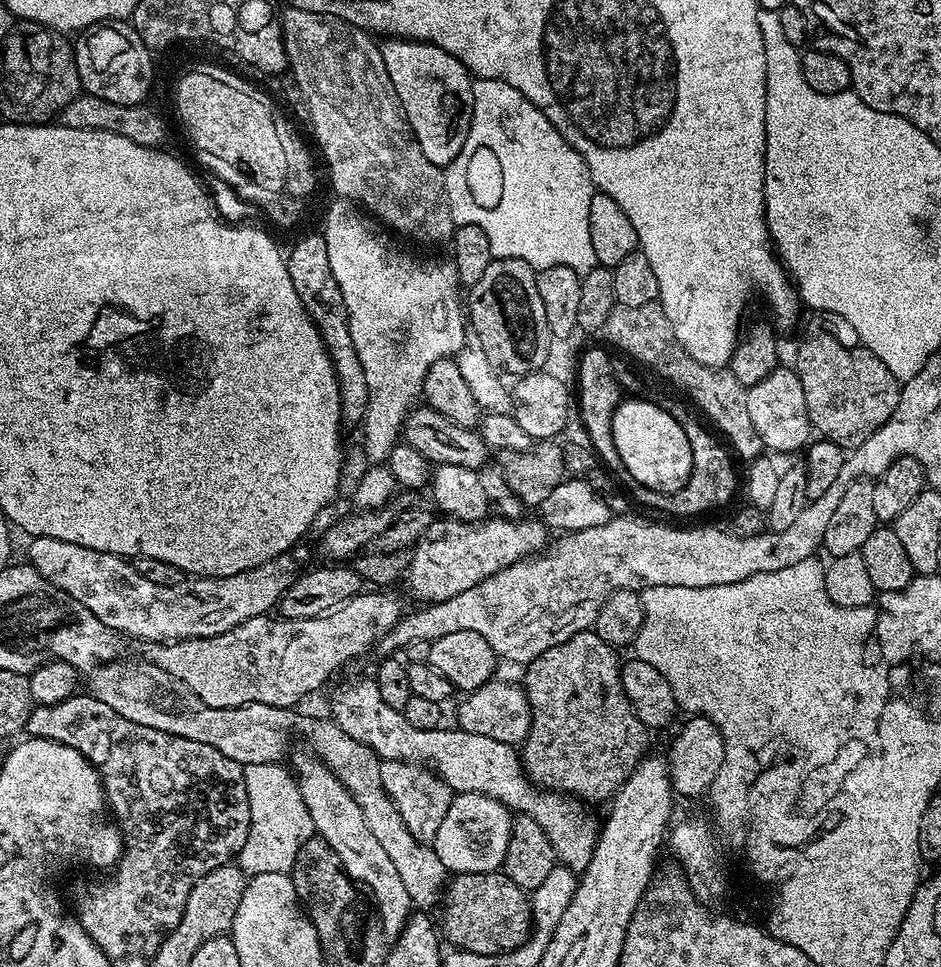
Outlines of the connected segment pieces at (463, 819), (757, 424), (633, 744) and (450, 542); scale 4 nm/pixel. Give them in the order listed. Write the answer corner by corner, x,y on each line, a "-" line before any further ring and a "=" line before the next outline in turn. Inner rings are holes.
477,792
453,795
452,803
446,810
446,818
442,818
434,841
444,869
452,874
497,871
504,862
513,819
513,813
494,798
=
791,367
776,368
770,374
766,374
766,378
762,378
762,382
758,382
758,386
750,386
746,389
746,407
750,410
754,430
758,430
758,438
762,438
765,449
769,453
771,451
796,452
800,447
801,451
809,443
808,435
813,435
814,429
806,410
806,393
802,391
802,382
798,378
798,374
=
589,630
574,634
574,638
558,646
550,646
546,654
538,654
538,658
523,669
522,687
530,702
532,721
522,745
522,763
533,785
596,804
599,800
607,801
644,759
649,751
650,732
638,714
634,714
630,698
626,698
626,690
622,690
622,660
616,656
619,656
617,649
602,642
595,630
=
451,518
433,519
431,526
422,534
412,555
406,573
409,590
420,599
420,602
437,604
446,598
454,598
454,594
462,594
462,590
470,590
470,586
478,586
478,582
490,578
490,574
498,574
498,570
506,566
514,566
514,562
527,560
528,557
545,551
550,544
549,529
539,519
528,519
489,518
479,524
463,524
460,520

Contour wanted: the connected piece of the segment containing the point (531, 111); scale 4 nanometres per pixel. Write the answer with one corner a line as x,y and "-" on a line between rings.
473,79
474,106
470,134
454,162
444,169
453,225
478,226
490,238
490,250
497,260
524,260
534,269
570,266
578,273
597,267
594,246
590,246
590,198
594,185
590,170
578,154
554,130
550,118
514,86
501,80

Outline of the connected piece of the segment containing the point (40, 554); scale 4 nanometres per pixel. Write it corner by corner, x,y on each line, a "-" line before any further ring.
33,536
27,543
27,563
36,568
42,578
82,602
90,614
121,636
133,636
139,642
210,638
226,634
226,630
234,630
234,626
250,618
269,615
279,605
284,591
301,575
302,567
296,560
308,556
304,546
297,546
291,552
238,574
185,578
178,586
158,586
142,578
135,563
123,556
90,550
90,546
74,546
74,542
62,542
58,538

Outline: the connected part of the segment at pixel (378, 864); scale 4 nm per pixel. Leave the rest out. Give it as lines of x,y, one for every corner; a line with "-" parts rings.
302,748
293,756
292,764
315,833
338,854
344,872
365,889
370,888
369,893
382,922
384,936
390,942
398,940
414,905
390,854
386,853
378,838
371,833
369,823
353,796
314,752

